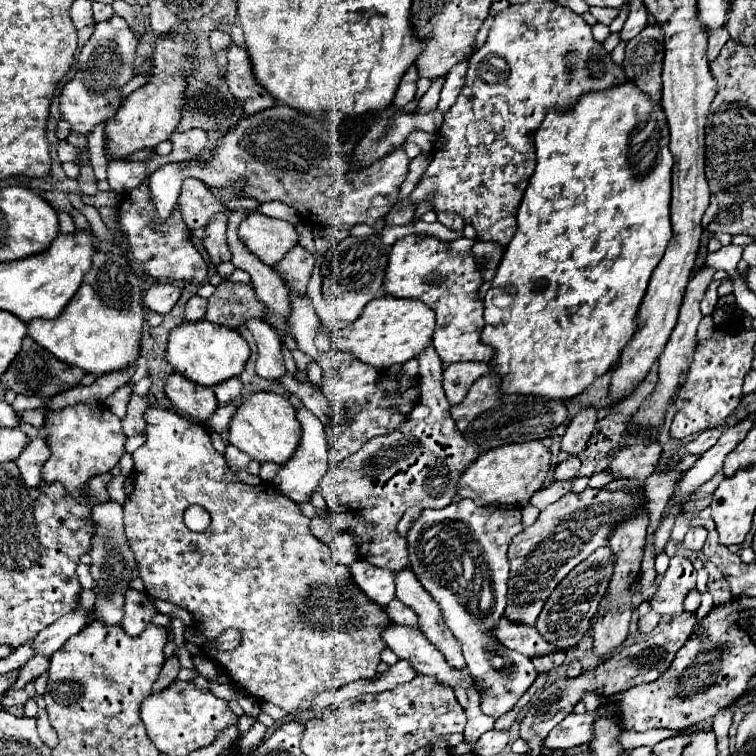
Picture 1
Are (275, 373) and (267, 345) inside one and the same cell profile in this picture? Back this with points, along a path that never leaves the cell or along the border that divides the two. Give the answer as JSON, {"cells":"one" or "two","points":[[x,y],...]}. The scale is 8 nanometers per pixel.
{"cells":"one","points":[[269,359]]}

